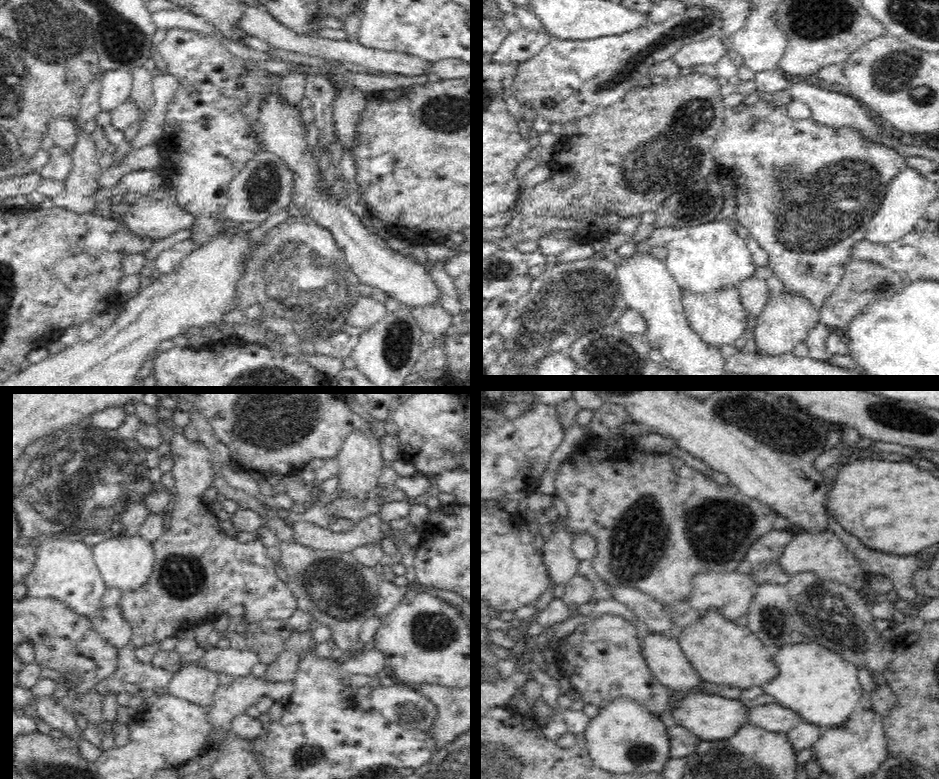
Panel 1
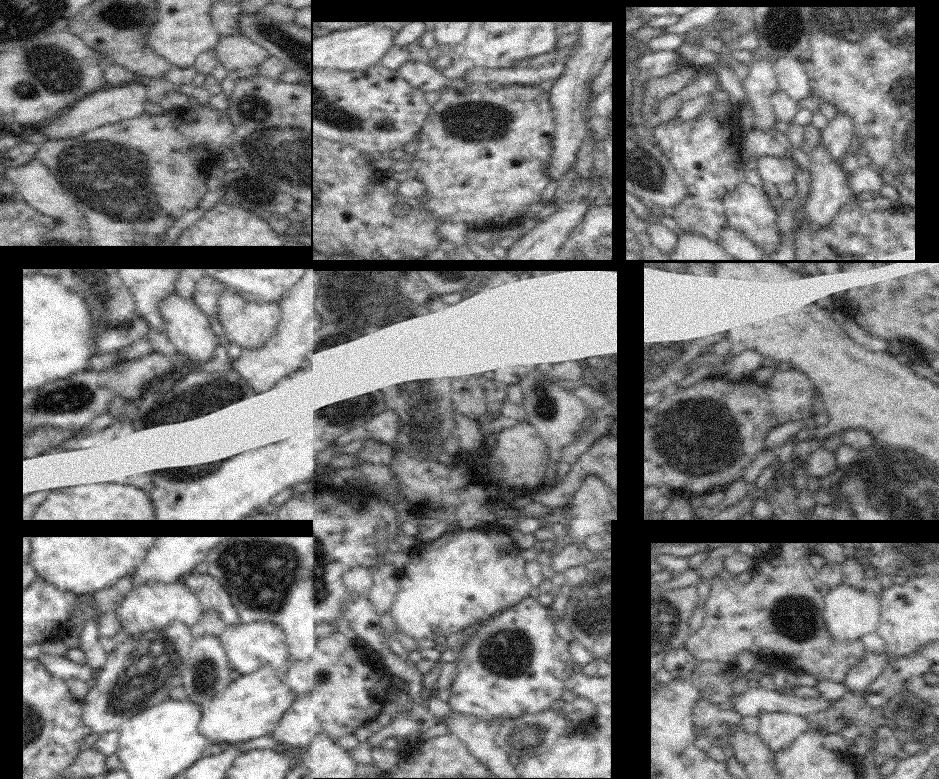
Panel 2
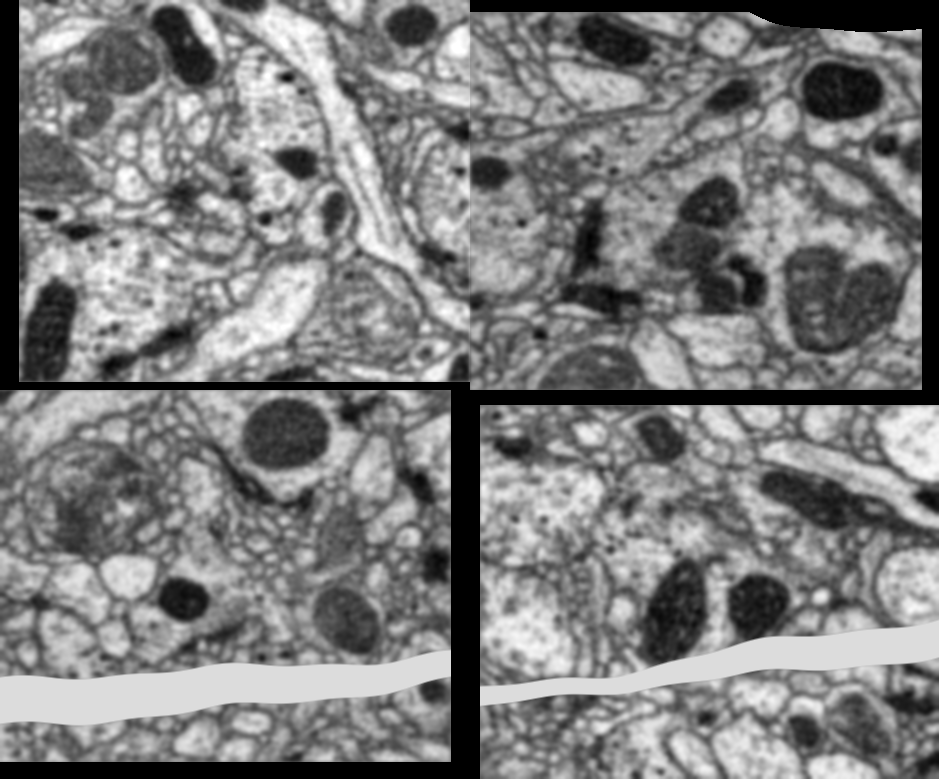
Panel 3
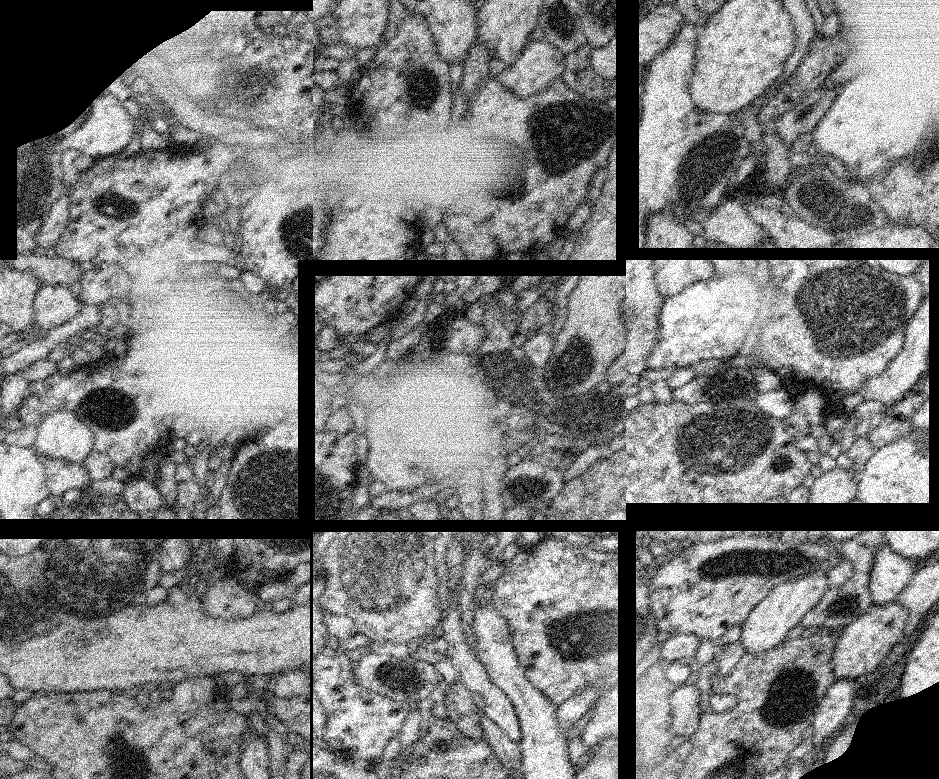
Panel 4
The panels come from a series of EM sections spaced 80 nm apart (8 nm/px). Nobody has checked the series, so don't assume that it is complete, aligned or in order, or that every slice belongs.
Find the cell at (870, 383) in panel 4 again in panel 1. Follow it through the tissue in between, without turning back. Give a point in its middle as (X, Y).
(828, 108)

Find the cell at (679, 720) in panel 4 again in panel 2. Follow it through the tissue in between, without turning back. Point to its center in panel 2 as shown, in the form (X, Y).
(452, 27)

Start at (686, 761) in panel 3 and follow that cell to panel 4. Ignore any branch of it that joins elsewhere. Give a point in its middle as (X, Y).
(452, 20)

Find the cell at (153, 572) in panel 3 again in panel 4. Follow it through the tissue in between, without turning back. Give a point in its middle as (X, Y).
(60, 436)

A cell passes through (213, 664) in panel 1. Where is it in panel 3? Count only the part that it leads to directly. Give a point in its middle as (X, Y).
(250, 723)

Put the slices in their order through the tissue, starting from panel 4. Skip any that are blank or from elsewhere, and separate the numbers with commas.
4, 2, 1, 3

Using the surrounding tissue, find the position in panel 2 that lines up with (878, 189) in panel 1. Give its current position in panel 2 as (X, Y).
(66, 168)

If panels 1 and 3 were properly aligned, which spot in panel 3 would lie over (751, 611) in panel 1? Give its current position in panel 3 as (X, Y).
(788, 723)

